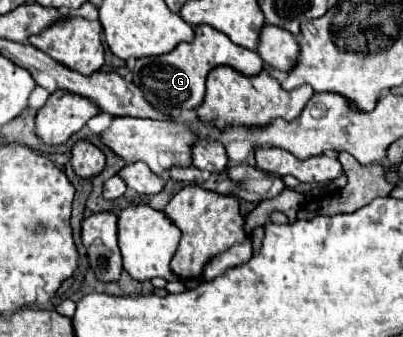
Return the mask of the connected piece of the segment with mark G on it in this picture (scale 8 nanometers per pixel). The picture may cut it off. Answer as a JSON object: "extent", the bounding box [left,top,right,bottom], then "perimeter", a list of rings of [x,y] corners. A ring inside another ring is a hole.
{"extent":[134,26,264,118],"perimeter":[[[196,26],[196,38],[194,42],[182,42],[172,52],[164,56],[152,56],[152,58],[138,58],[134,66],[134,84],[140,86],[144,98],[150,106],[160,110],[162,114],[170,118],[180,118],[186,110],[196,110],[202,104],[204,98],[204,82],[212,68],[226,64],[232,68],[238,68],[238,72],[252,76],[258,74],[258,70],[264,66],[264,60],[258,52],[246,50],[238,44],[234,44],[226,34],[214,30],[212,26]]]}

